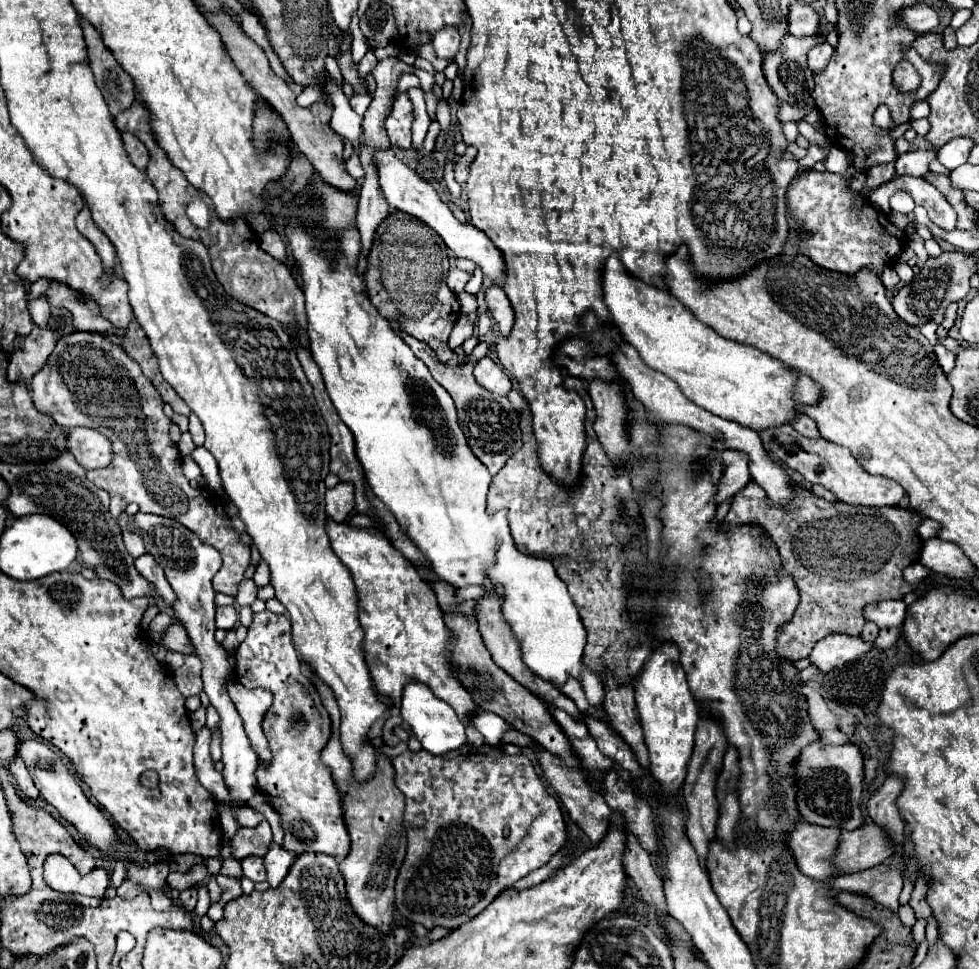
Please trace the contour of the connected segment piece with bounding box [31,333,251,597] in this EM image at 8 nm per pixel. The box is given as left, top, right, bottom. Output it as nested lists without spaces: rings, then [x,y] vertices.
[[[69,333],[61,337],[49,355],[45,367],[35,373],[31,379],[31,397],[37,407],[37,411],[49,415],[59,427],[69,429],[69,427],[89,427],[105,435],[111,445],[113,445],[113,463],[103,469],[93,469],[87,471],[87,479],[95,483],[97,487],[105,489],[111,497],[111,515],[117,519],[121,511],[129,503],[137,503],[139,511],[143,513],[155,513],[161,517],[177,519],[181,525],[185,525],[189,531],[199,535],[199,539],[207,545],[213,545],[221,557],[223,557],[223,567],[217,571],[213,579],[213,587],[219,593],[225,595],[237,595],[237,587],[243,581],[243,573],[249,565],[251,559],[251,549],[241,543],[239,533],[231,527],[231,519],[227,517],[223,503],[217,493],[207,491],[207,489],[195,489],[189,485],[189,481],[183,475],[181,469],[181,453],[177,445],[169,437],[169,425],[171,419],[163,415],[163,401],[161,395],[157,395],[157,389],[153,387],[151,379],[143,375],[139,365],[127,357],[127,353],[107,341],[105,337],[97,333]]]

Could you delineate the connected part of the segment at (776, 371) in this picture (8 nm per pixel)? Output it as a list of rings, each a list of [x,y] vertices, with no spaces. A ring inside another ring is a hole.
[[[617,255],[607,259],[603,289],[605,305],[625,341],[639,351],[641,359],[651,369],[677,381],[683,395],[705,411],[727,421],[737,421],[747,429],[765,431],[791,423],[805,413],[805,405],[821,399],[819,383],[759,349],[717,335],[707,325],[699,323],[677,297],[631,277]]]

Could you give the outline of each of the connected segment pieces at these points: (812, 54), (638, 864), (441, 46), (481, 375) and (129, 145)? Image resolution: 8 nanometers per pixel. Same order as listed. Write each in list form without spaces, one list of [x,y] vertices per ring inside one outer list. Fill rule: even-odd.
[[[827,41],[815,45],[815,47],[809,51],[809,69],[811,69],[813,73],[819,73],[819,71],[825,67],[825,63],[829,63],[831,53],[833,53],[833,47],[831,47]]]
[[[627,833],[627,843],[625,843],[625,851],[623,851],[623,867],[625,867],[625,873],[639,887],[643,901],[653,905],[659,913],[665,915],[667,909],[665,909],[663,881],[655,873],[649,853],[645,849],[641,849],[641,845],[633,837],[633,833]]]
[[[445,27],[441,31],[437,31],[437,35],[433,35],[433,47],[437,57],[445,59],[445,61],[453,61],[457,47],[459,47],[459,31],[455,27]]]
[[[491,357],[479,359],[473,369],[473,375],[475,375],[477,383],[491,393],[507,395],[511,391],[511,379],[503,373],[503,369]]]
[[[121,133],[121,139],[123,139],[123,145],[125,145],[125,151],[129,151],[131,163],[139,169],[145,169],[145,165],[149,161],[149,153],[147,153],[145,145],[135,135],[129,135],[129,133]]]

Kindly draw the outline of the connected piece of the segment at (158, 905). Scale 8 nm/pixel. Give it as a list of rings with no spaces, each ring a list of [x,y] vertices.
[[[151,889],[151,891],[149,891],[149,897],[151,897],[151,907],[153,907],[153,909],[165,911],[165,909],[169,909],[169,907],[173,905],[173,901],[171,901],[167,895],[163,895],[163,891]]]

